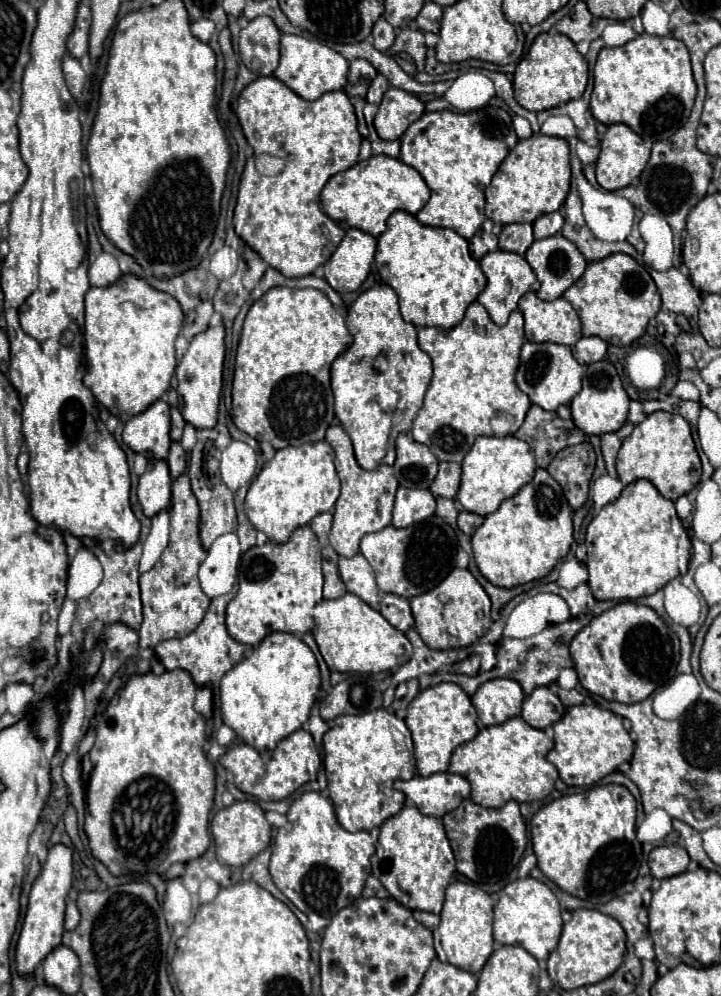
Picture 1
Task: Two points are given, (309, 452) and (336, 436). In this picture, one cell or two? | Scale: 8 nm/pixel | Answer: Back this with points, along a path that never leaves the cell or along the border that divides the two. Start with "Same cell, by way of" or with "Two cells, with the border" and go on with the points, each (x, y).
Two cells, with the border (325, 440), (332, 446), (332, 449), (334, 450), (335, 468), (341, 483), (341, 493), (338, 497), (338, 500), (336, 501), (333, 512)

